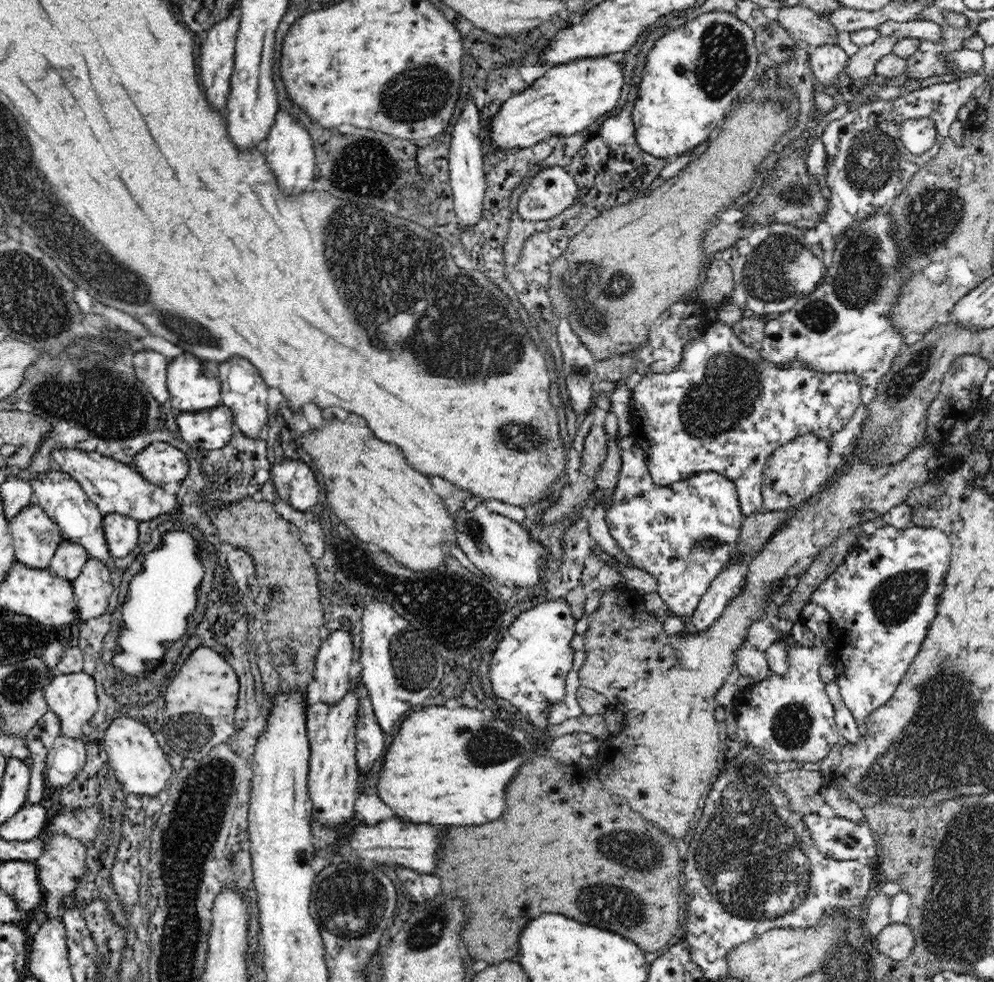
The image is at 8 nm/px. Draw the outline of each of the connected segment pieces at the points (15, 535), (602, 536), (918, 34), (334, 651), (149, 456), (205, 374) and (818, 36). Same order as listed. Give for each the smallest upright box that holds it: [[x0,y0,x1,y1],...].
[[9,501,63,569],[586,488,632,565],[877,19,942,40],[315,627,355,707],[132,441,190,486],[166,353,221,414],[777,4,838,47]]

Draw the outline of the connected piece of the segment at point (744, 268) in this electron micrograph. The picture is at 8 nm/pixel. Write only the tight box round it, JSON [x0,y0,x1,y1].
[718,223,825,318]

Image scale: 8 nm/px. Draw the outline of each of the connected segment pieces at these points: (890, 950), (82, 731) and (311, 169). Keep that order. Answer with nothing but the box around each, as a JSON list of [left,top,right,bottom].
[[874,922,914,961],[43,672,97,742],[262,109,316,194]]

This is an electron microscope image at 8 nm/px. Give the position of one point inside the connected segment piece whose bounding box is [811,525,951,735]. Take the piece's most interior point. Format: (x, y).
(882, 599)

